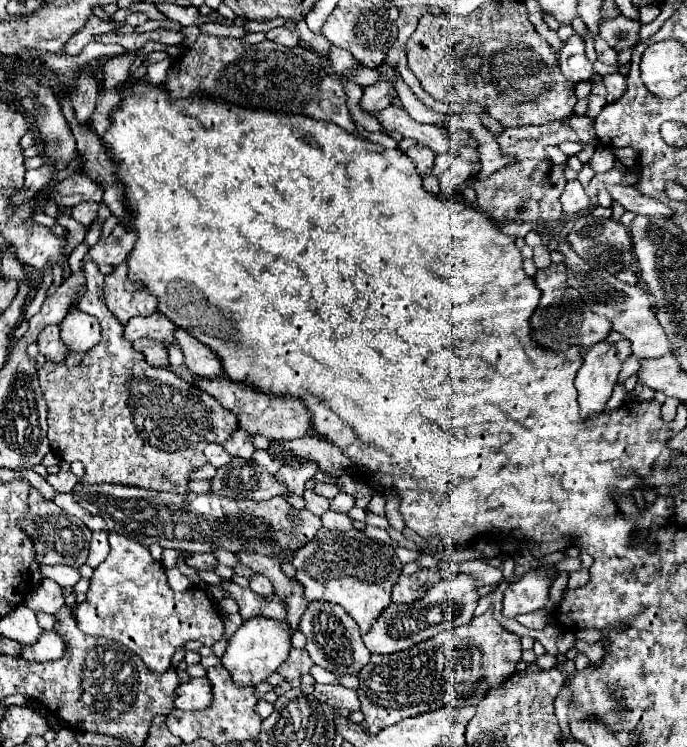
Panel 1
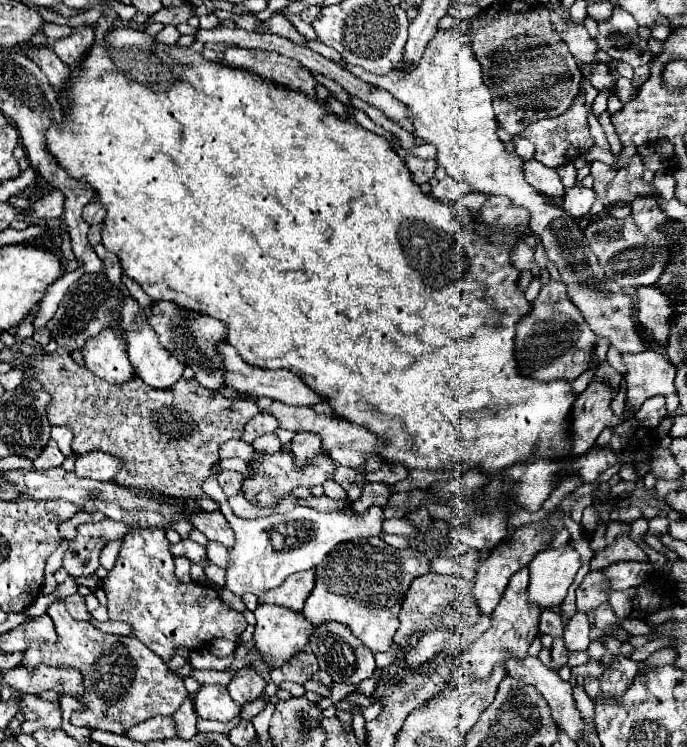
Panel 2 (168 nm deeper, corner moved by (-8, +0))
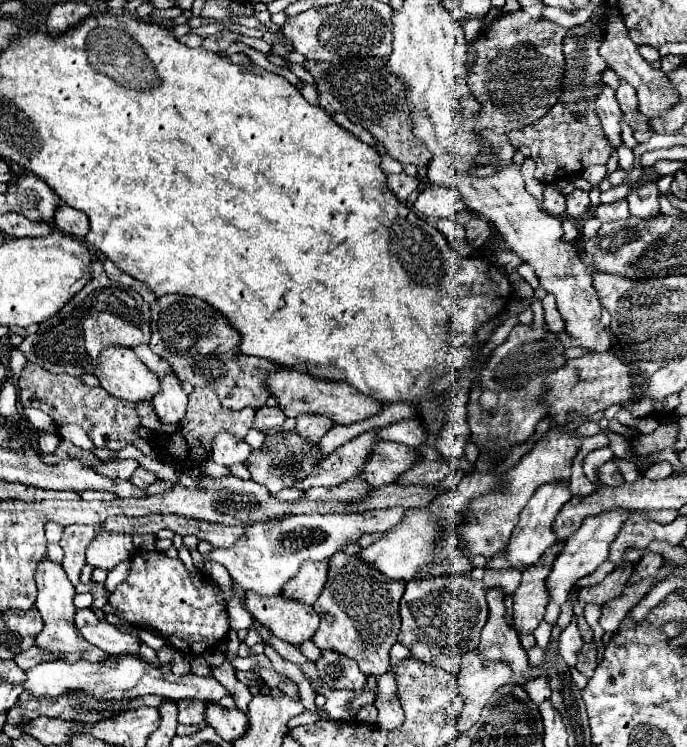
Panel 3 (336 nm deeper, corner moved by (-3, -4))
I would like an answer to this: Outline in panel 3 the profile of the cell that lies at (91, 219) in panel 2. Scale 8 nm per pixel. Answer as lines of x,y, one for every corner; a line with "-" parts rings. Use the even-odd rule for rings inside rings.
65,204
57,210
55,224
57,224
59,230
69,232
77,238
85,238
85,234
89,232
89,218
83,212
79,212
71,206
65,206

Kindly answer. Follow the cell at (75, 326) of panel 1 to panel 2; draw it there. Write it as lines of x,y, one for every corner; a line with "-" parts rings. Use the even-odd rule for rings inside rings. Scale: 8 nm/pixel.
106,330
98,338
90,338
84,346
86,368
110,384
124,384
136,378
134,366
126,354
126,334

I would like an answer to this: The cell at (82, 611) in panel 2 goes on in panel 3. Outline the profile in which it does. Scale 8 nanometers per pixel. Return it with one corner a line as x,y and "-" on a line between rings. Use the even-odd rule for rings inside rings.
81,608
75,612
75,626
83,638
109,654
137,654
139,640
123,634
113,624
99,620
91,608

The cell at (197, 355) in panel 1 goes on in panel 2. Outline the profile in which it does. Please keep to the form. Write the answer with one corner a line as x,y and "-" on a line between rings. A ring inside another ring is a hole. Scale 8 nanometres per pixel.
220,342
218,344
218,352
224,356
224,366
226,366
226,374
224,374
224,384
228,388
234,388
236,392
246,392
246,394
252,394
254,398
260,398
260,396
268,396
272,400
278,400
278,402
284,402
284,404
290,404
290,406
316,406
318,402
324,402
324,398
320,394
316,394
314,390
310,390
310,386
306,386
302,382
302,378
298,374
294,374
292,370
264,370
264,368
256,368
256,366
250,366
248,362
242,360
242,356
236,352
234,346
226,344
226,342

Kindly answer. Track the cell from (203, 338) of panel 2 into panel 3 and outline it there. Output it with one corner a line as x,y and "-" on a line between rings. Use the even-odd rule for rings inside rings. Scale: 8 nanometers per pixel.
165,296
151,304
151,314
149,346
155,354
161,354
161,358
171,364
181,382
211,388
219,396
223,408
241,410
251,406
257,410
265,404
269,398
265,376
281,366
241,354
237,350
241,336
207,302
195,296
179,296
179,300
177,296

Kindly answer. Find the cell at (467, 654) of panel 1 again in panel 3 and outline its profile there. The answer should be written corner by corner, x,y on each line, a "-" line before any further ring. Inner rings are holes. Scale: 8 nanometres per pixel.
561,542
559,546
549,548
539,562
523,570
521,584
513,592
513,630
519,636
533,634
543,620
545,606
549,602
549,594
545,594
545,574
549,574
549,564
553,564
559,548

